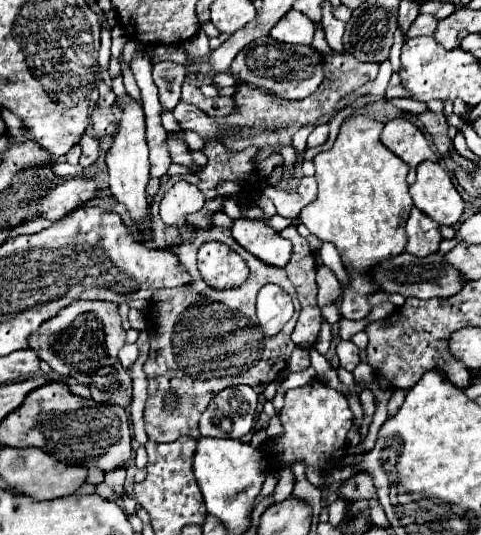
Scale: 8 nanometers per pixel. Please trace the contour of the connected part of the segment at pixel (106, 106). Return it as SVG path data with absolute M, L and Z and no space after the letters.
M99 83L99 101L97 101L97 109L93 111L93 129L97 133L97 137L103 137L103 135L113 136L117 133L117 119L113 115L113 103L116 102L117 97L113 93L113 89L107 85L107 83Z

